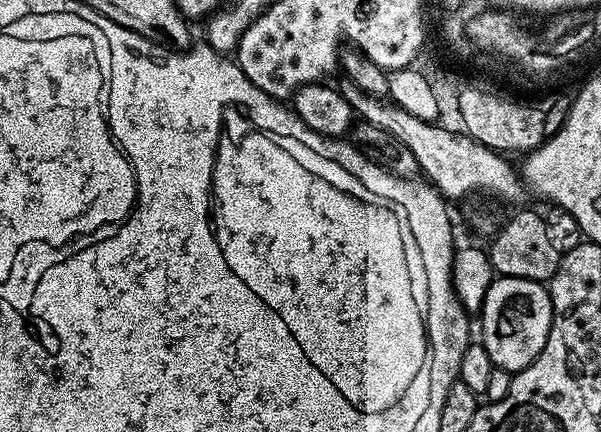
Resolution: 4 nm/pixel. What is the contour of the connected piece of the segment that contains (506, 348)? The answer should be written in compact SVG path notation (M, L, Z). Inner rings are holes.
M497 275L490 290L486 290L486 298L478 313L478 319L480 319L478 340L483 344L486 354L490 354L490 362L497 368L515 374L530 366L530 362L534 362L534 358L542 354L542 346L546 346L546 338L552 329L552 299L547 287L541 281Z

